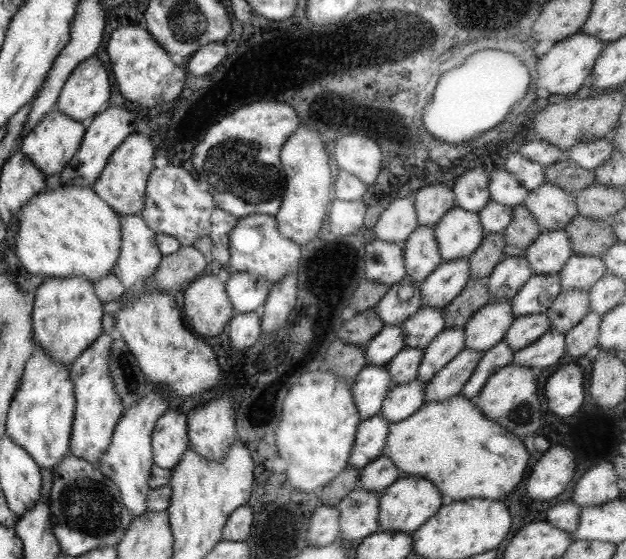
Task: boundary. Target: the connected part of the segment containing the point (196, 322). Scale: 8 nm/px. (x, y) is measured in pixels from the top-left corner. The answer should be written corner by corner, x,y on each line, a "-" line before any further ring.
206,271
183,288
183,301
183,321
187,327
201,339
202,335
206,335
206,337
218,335
220,331
223,331
223,329
227,327
231,319
230,312
233,308
226,295
225,285
222,285
214,275

